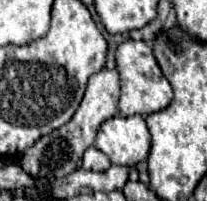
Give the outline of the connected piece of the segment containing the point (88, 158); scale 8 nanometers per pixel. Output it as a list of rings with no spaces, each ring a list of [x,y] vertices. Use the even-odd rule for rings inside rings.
[[[95,146],[87,148],[85,154],[83,154],[83,168],[85,170],[95,170],[95,172],[103,172],[111,166],[111,160],[101,152],[97,150]]]

